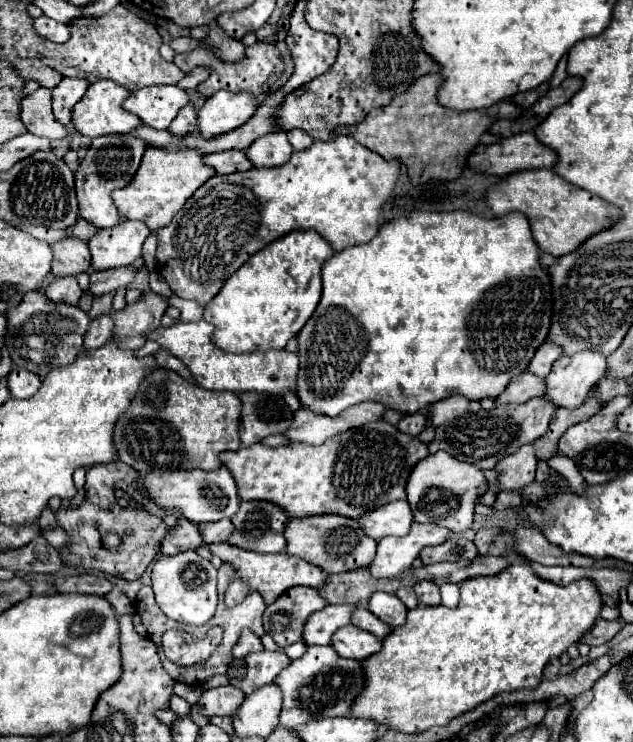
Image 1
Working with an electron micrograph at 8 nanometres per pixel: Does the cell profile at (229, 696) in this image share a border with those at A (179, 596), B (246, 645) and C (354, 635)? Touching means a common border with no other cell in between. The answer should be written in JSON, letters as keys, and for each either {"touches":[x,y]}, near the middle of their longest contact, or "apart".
{"A":"apart","B":"apart","C":"apart"}

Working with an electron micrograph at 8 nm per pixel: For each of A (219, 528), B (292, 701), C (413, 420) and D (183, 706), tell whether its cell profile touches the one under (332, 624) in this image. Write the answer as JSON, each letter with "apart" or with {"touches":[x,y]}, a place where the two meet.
{"A":"apart","B":{"touches":[319,644]},"C":"apart","D":"apart"}

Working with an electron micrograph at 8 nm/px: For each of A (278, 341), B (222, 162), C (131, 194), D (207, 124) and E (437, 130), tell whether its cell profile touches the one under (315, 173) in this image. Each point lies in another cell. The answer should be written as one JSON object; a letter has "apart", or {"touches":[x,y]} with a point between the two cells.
{"A":{"touches":[271,243]},"B":{"touches":[235,172]},"C":{"touches":[184,203]},"D":"apart","E":{"touches":[368,147]}}

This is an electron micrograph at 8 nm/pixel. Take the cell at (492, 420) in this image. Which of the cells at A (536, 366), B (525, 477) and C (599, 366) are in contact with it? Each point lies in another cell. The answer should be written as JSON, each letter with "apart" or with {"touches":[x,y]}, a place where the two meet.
{"A":"apart","B":{"touches":[512,452]},"C":{"touches":[551,401]}}

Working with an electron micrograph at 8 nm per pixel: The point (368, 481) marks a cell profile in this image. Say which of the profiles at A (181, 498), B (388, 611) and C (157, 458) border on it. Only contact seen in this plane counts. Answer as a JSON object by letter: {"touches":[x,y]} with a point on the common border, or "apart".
{"A":{"touches":[235,480]},"B":"apart","C":{"touches":[226,450]}}

